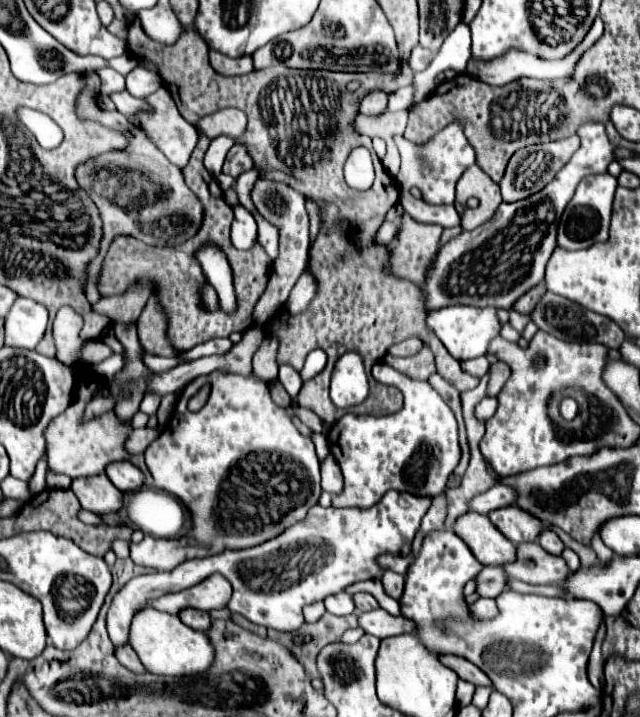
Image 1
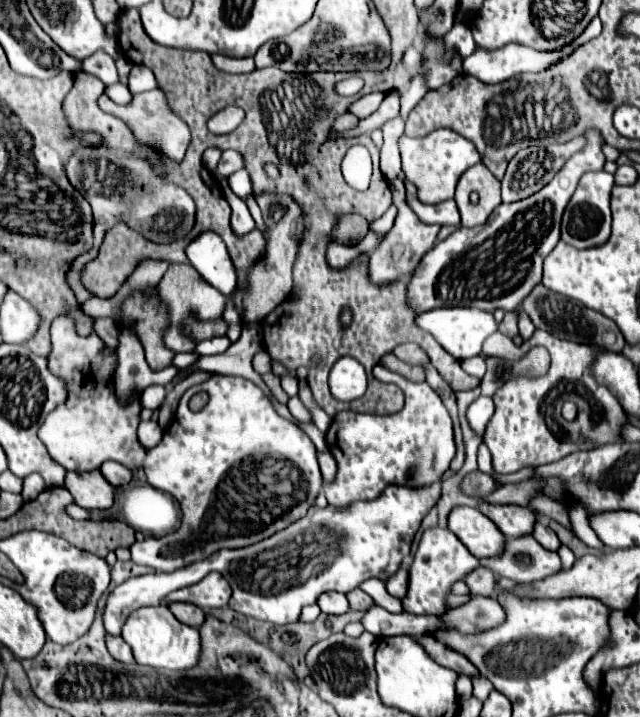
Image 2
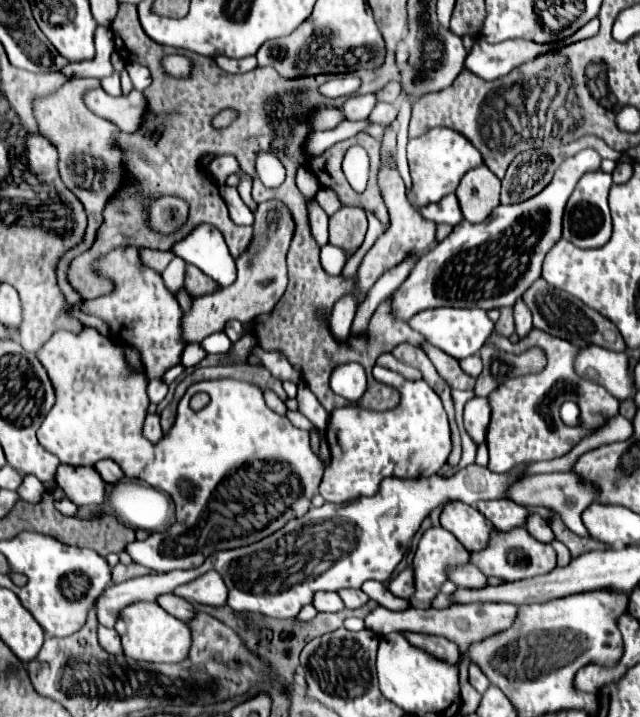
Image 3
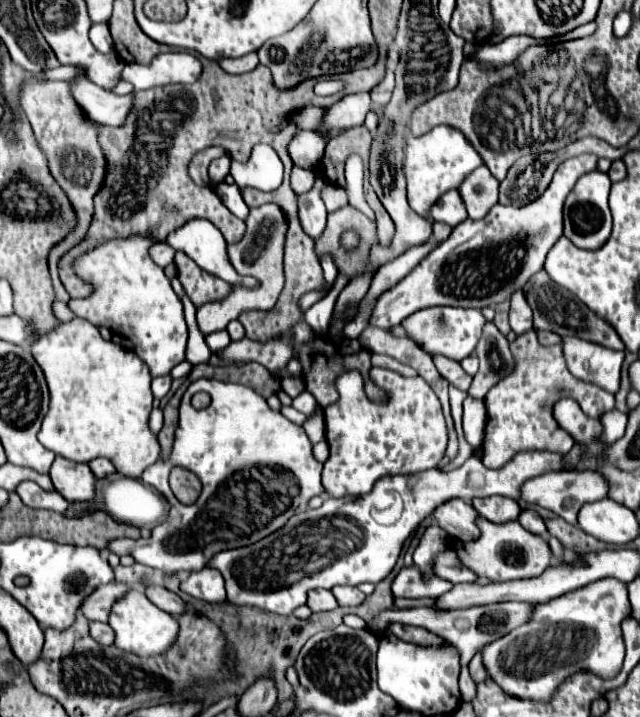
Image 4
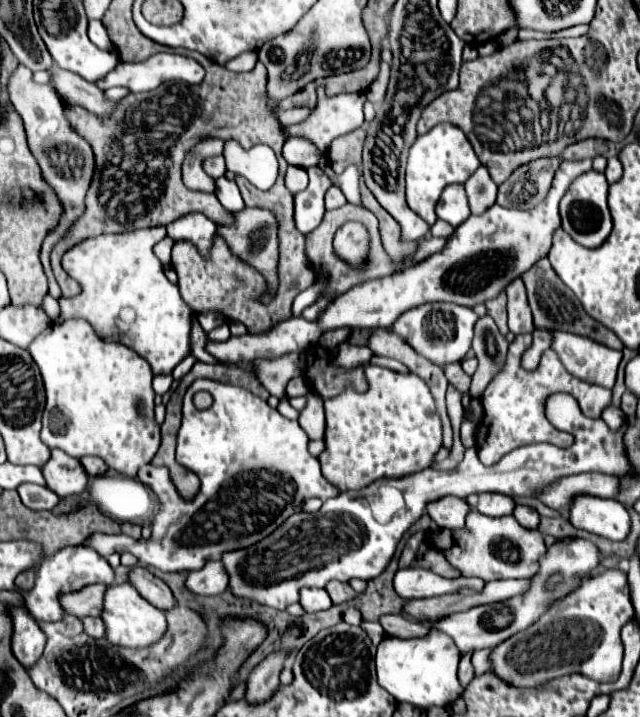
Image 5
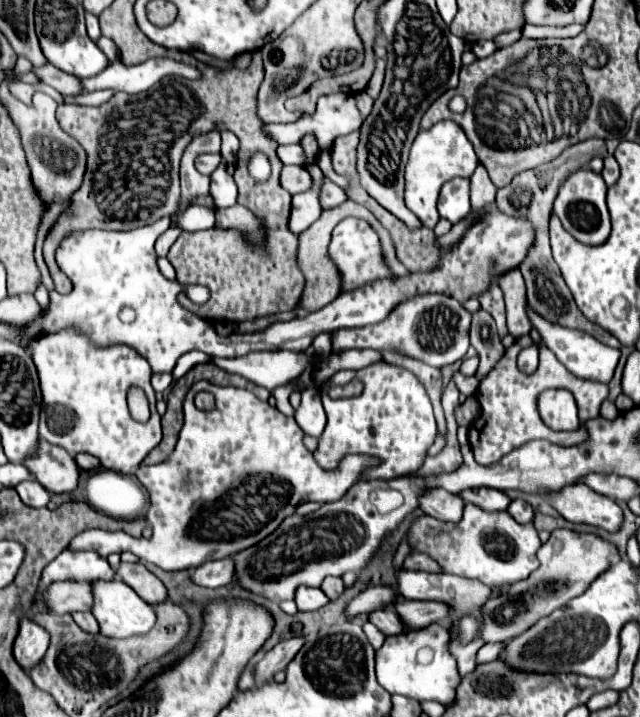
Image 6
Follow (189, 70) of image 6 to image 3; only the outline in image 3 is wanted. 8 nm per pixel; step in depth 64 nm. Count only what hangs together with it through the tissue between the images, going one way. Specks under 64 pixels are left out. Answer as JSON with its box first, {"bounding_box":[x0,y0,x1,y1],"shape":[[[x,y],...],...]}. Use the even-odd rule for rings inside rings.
{"bounding_box":[126,54,192,92],"shape":[[[172,54],[162,58],[162,66],[167,74],[175,78],[189,77],[192,69],[192,60],[184,54]],[[128,62],[128,64],[126,64],[126,72],[128,72],[134,88],[140,90],[140,92],[152,84],[152,74],[150,74],[150,70],[144,68],[144,66],[140,66],[140,64]]]}

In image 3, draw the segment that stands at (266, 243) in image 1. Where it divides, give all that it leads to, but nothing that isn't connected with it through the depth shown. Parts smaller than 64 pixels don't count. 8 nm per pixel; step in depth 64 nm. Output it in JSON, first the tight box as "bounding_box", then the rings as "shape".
{"bounding_box":[238,172,256,212],"shape":[[[240,172],[240,182],[238,182],[238,192],[240,192],[240,196],[242,196],[242,200],[248,204],[248,208],[254,212],[256,210],[256,204],[254,204],[254,200],[250,198],[250,188],[252,188],[252,182],[254,182],[254,178],[250,176],[250,174],[244,174],[244,172]]]}

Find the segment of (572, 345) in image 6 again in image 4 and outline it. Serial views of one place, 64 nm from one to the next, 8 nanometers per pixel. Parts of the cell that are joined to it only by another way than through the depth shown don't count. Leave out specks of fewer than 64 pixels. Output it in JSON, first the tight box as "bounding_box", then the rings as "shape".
{"bounding_box":[562,338,624,394],"shape":[[[562,338],[562,350],[568,370],[590,384],[596,384],[612,394],[620,388],[620,368],[624,352],[614,352],[582,338]]]}

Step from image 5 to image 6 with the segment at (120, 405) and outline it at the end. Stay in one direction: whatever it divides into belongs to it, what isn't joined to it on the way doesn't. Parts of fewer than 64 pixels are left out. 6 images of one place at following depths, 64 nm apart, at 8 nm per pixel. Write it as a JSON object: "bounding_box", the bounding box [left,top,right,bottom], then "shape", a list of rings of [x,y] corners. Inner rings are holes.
{"bounding_box":[32,330,162,474],"shape":[[[64,330],[36,340],[32,344],[32,358],[42,390],[40,438],[62,446],[72,456],[88,452],[100,460],[102,468],[120,474],[130,474],[162,440],[160,414],[156,412],[156,398],[150,386],[150,366],[130,346],[92,348],[84,336]],[[134,384],[146,390],[150,402],[152,416],[146,424],[136,422],[128,412],[126,392]]]}

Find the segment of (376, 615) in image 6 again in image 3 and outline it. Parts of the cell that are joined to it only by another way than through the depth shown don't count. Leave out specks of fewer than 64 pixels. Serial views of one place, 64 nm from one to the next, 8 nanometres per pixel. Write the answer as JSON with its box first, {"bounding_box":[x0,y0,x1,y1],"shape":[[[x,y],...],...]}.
{"bounding_box":[402,632,460,664],"shape":[[[402,632],[402,636],[408,638],[408,642],[412,642],[412,646],[418,646],[430,654],[434,654],[436,658],[448,660],[458,664],[460,662],[460,650],[454,642],[446,640],[444,636],[432,636],[432,634],[418,634],[418,632]]]}

